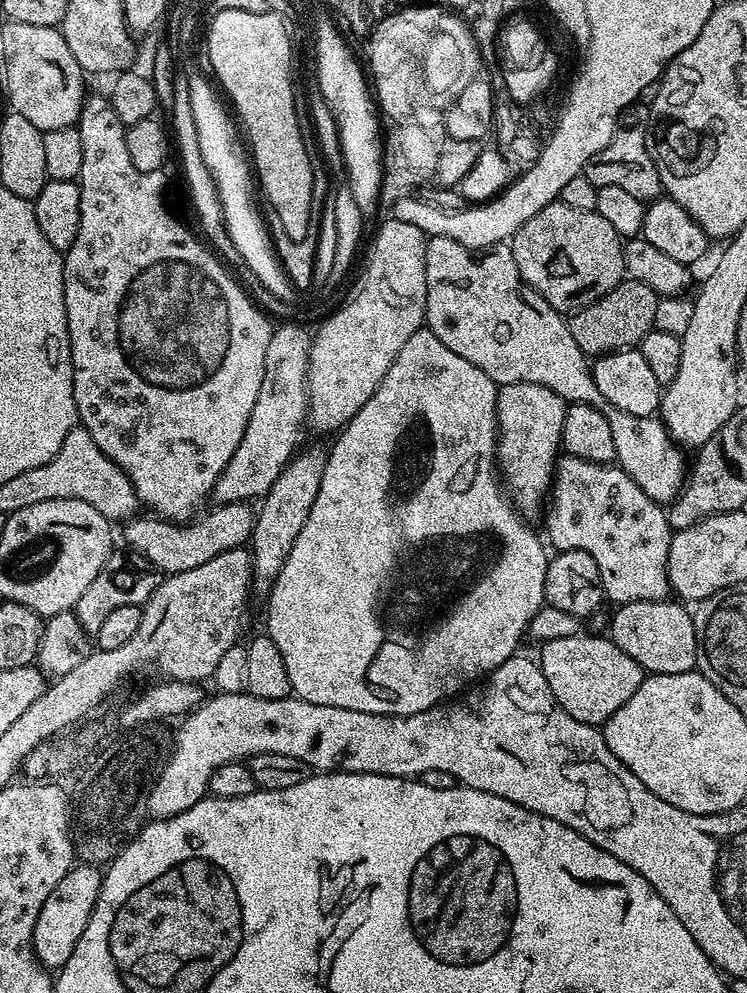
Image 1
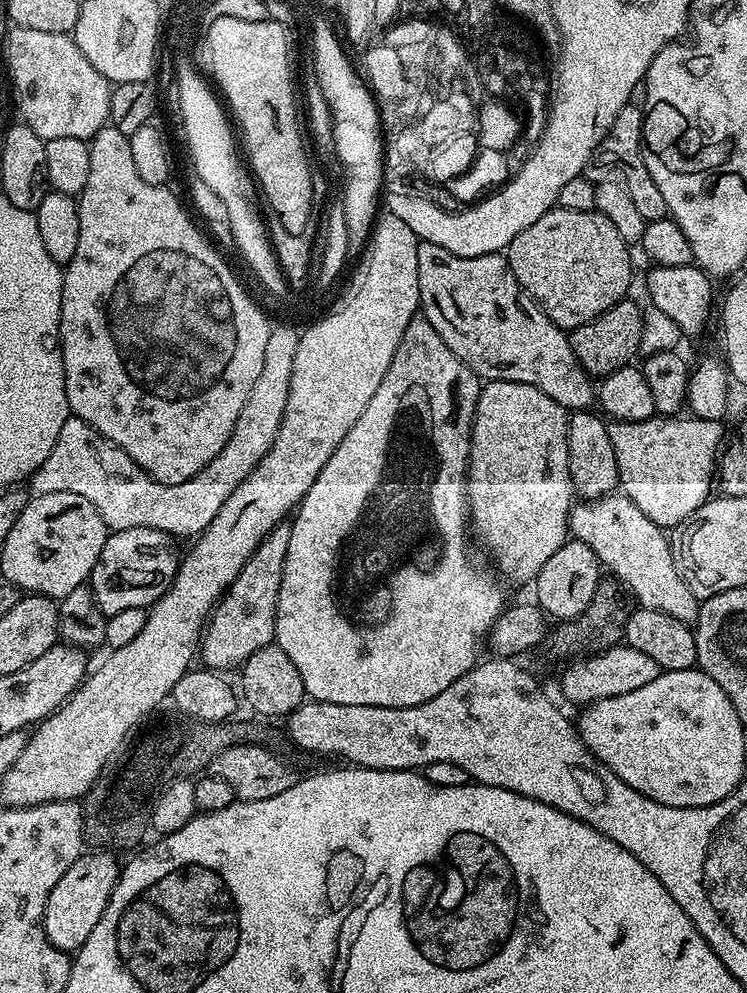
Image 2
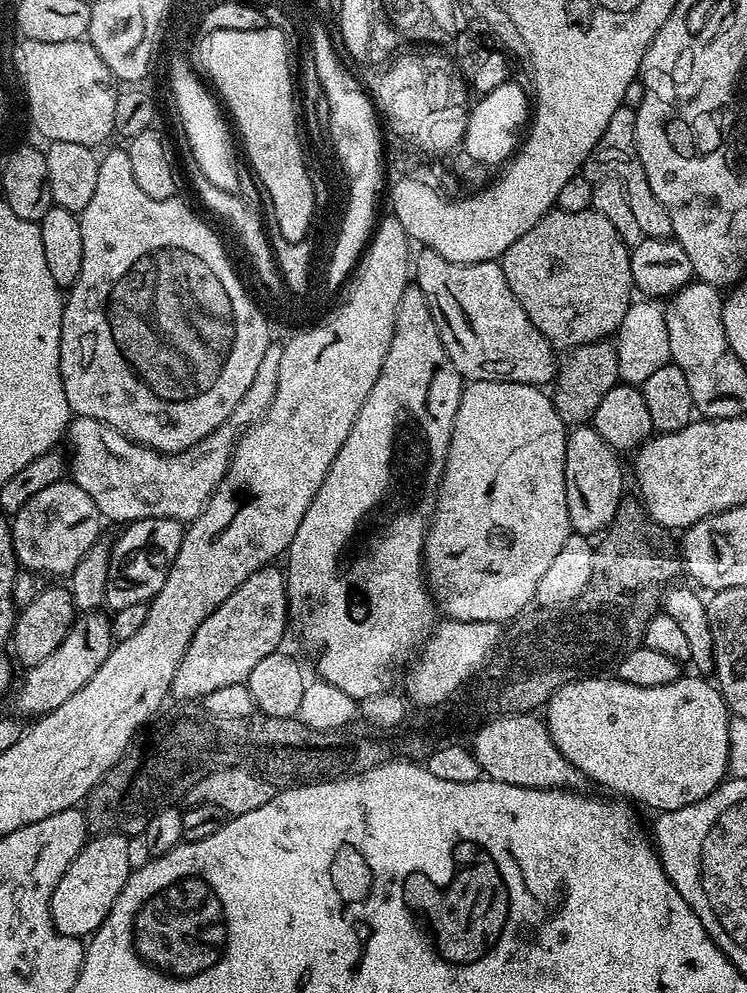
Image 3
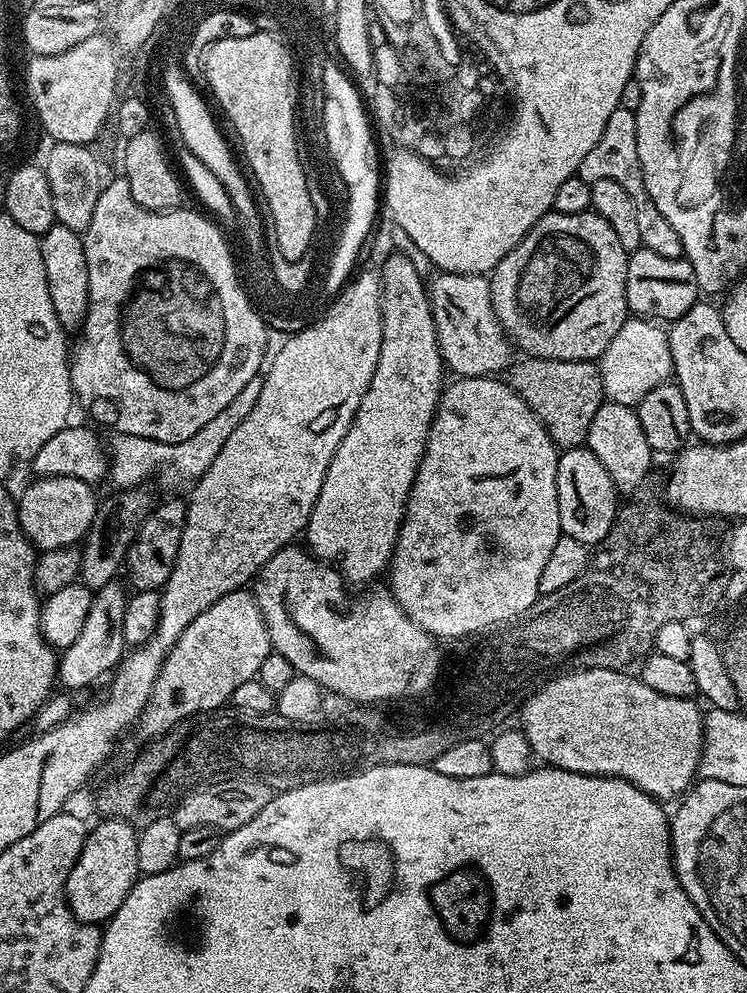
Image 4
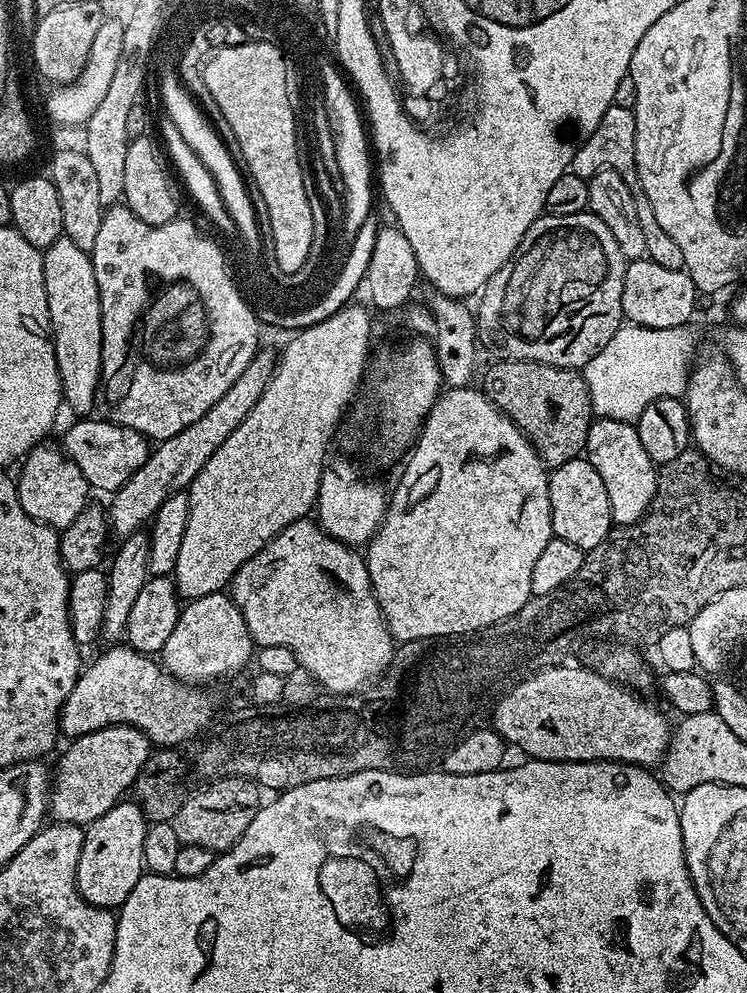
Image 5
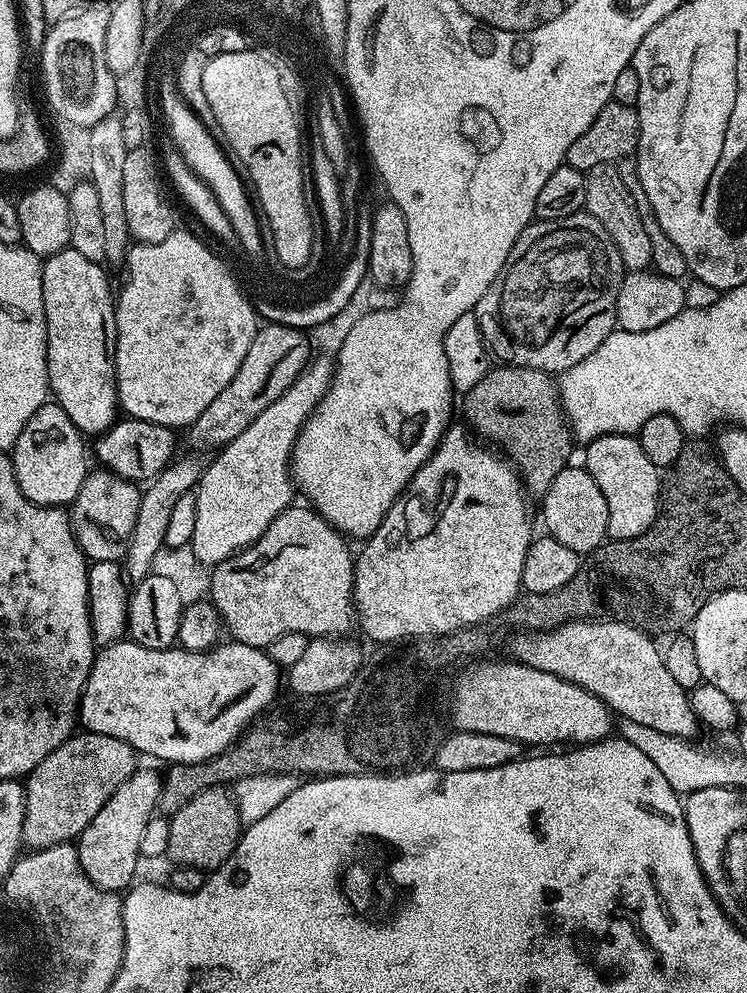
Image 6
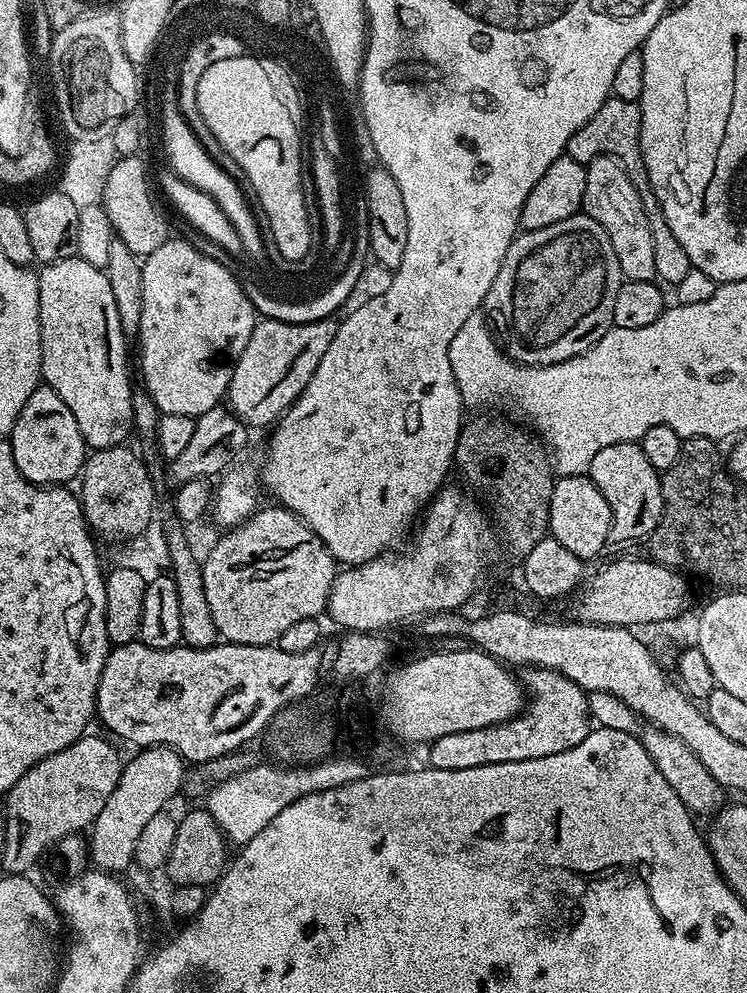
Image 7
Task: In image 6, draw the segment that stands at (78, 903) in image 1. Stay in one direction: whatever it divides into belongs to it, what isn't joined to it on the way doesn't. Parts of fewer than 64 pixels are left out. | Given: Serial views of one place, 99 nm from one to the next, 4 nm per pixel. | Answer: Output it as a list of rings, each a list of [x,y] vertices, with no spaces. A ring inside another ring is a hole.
[[[137,767],[136,771],[110,794],[106,806],[90,818],[86,830],[75,841],[76,853],[84,873],[96,886],[117,894],[133,887],[137,879],[136,867],[142,863],[140,847],[142,846],[142,833],[146,826],[157,815],[160,807],[160,791],[164,781],[161,773],[152,768]]]

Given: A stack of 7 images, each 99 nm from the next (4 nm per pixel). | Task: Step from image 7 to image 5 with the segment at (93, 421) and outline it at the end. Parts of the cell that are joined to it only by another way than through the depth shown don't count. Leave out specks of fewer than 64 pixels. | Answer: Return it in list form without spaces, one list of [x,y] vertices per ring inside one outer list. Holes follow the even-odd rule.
[[[65,235],[60,236],[58,242],[43,249],[43,254],[46,302],[52,319],[52,341],[56,343],[58,374],[64,391],[62,400],[67,407],[69,404],[74,411],[80,412],[76,414],[88,414],[98,404],[102,366],[102,310],[98,298],[98,282],[94,282],[92,258],[89,253],[78,250],[78,246],[74,246],[74,242],[70,242],[70,238]]]

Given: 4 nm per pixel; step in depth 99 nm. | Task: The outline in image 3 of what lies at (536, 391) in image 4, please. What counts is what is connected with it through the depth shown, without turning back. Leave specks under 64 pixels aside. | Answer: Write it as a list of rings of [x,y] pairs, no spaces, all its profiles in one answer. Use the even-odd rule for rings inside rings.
[[[611,339],[569,348],[563,353],[558,364],[554,387],[550,392],[552,405],[564,419],[565,425],[587,425],[591,421],[594,410],[598,410],[598,402],[606,398],[606,390],[613,388],[619,380],[618,354],[616,345]]]

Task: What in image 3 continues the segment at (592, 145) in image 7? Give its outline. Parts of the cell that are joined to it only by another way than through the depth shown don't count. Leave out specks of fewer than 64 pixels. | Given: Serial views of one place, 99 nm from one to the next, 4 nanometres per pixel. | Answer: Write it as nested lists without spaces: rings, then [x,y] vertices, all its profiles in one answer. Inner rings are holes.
[[[621,106],[614,110],[610,117],[606,130],[602,130],[602,138],[594,146],[594,150],[586,158],[582,169],[583,176],[590,181],[605,180],[606,178],[618,178],[622,186],[626,186],[626,198],[630,198],[630,206],[634,213],[635,220],[638,221],[638,227],[642,229],[644,237],[650,240],[667,240],[672,236],[672,223],[670,222],[670,213],[666,211],[666,206],[654,198],[654,190],[650,190],[650,182],[646,178],[646,170],[640,161],[640,155],[636,149],[636,109]]]

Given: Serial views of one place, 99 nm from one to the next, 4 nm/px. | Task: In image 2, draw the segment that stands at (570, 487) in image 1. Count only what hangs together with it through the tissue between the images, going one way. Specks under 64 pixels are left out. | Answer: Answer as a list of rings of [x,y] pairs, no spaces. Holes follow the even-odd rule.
[[[623,494],[602,496],[599,500],[576,502],[568,516],[568,530],[575,539],[586,542],[594,550],[601,565],[608,568],[621,585],[632,591],[641,608],[658,610],[678,618],[678,622],[695,625],[700,616],[701,601],[686,586],[674,548],[668,545],[665,529],[657,526],[650,517],[642,514],[634,502]]]

